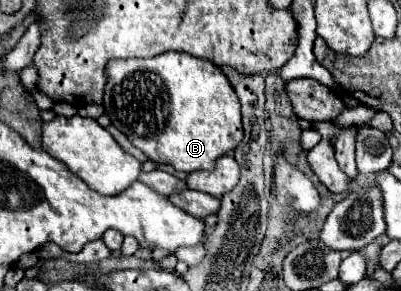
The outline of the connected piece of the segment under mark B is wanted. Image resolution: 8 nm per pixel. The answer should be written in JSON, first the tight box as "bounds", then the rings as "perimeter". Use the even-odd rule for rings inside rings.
{"bounds":[104,52,242,170],"perimeter":[[[164,52],[154,58],[110,60],[106,66],[104,112],[128,140],[158,164],[172,164],[176,170],[212,170],[216,160],[230,154],[242,140],[240,102],[222,70],[202,58],[184,52]]]}

